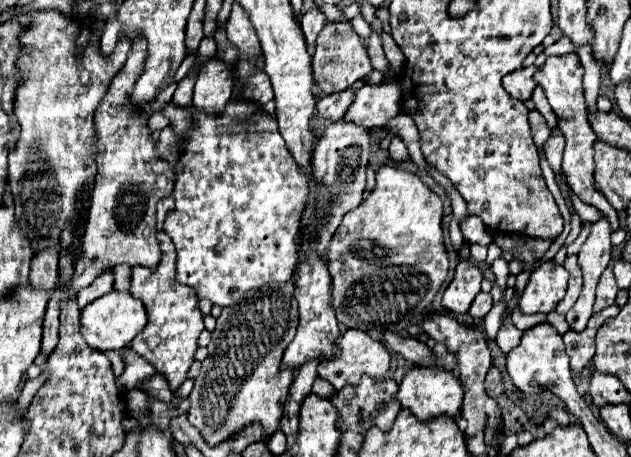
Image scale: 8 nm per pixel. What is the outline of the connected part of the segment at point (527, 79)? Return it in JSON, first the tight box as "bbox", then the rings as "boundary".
{"bbox":[503,66,541,100],"boundary":[[[529,66],[529,68],[519,68],[517,72],[511,72],[509,76],[503,78],[503,88],[509,92],[511,98],[515,100],[529,100],[533,90],[537,88],[537,82],[533,80],[533,74],[539,70],[541,66]]]}

